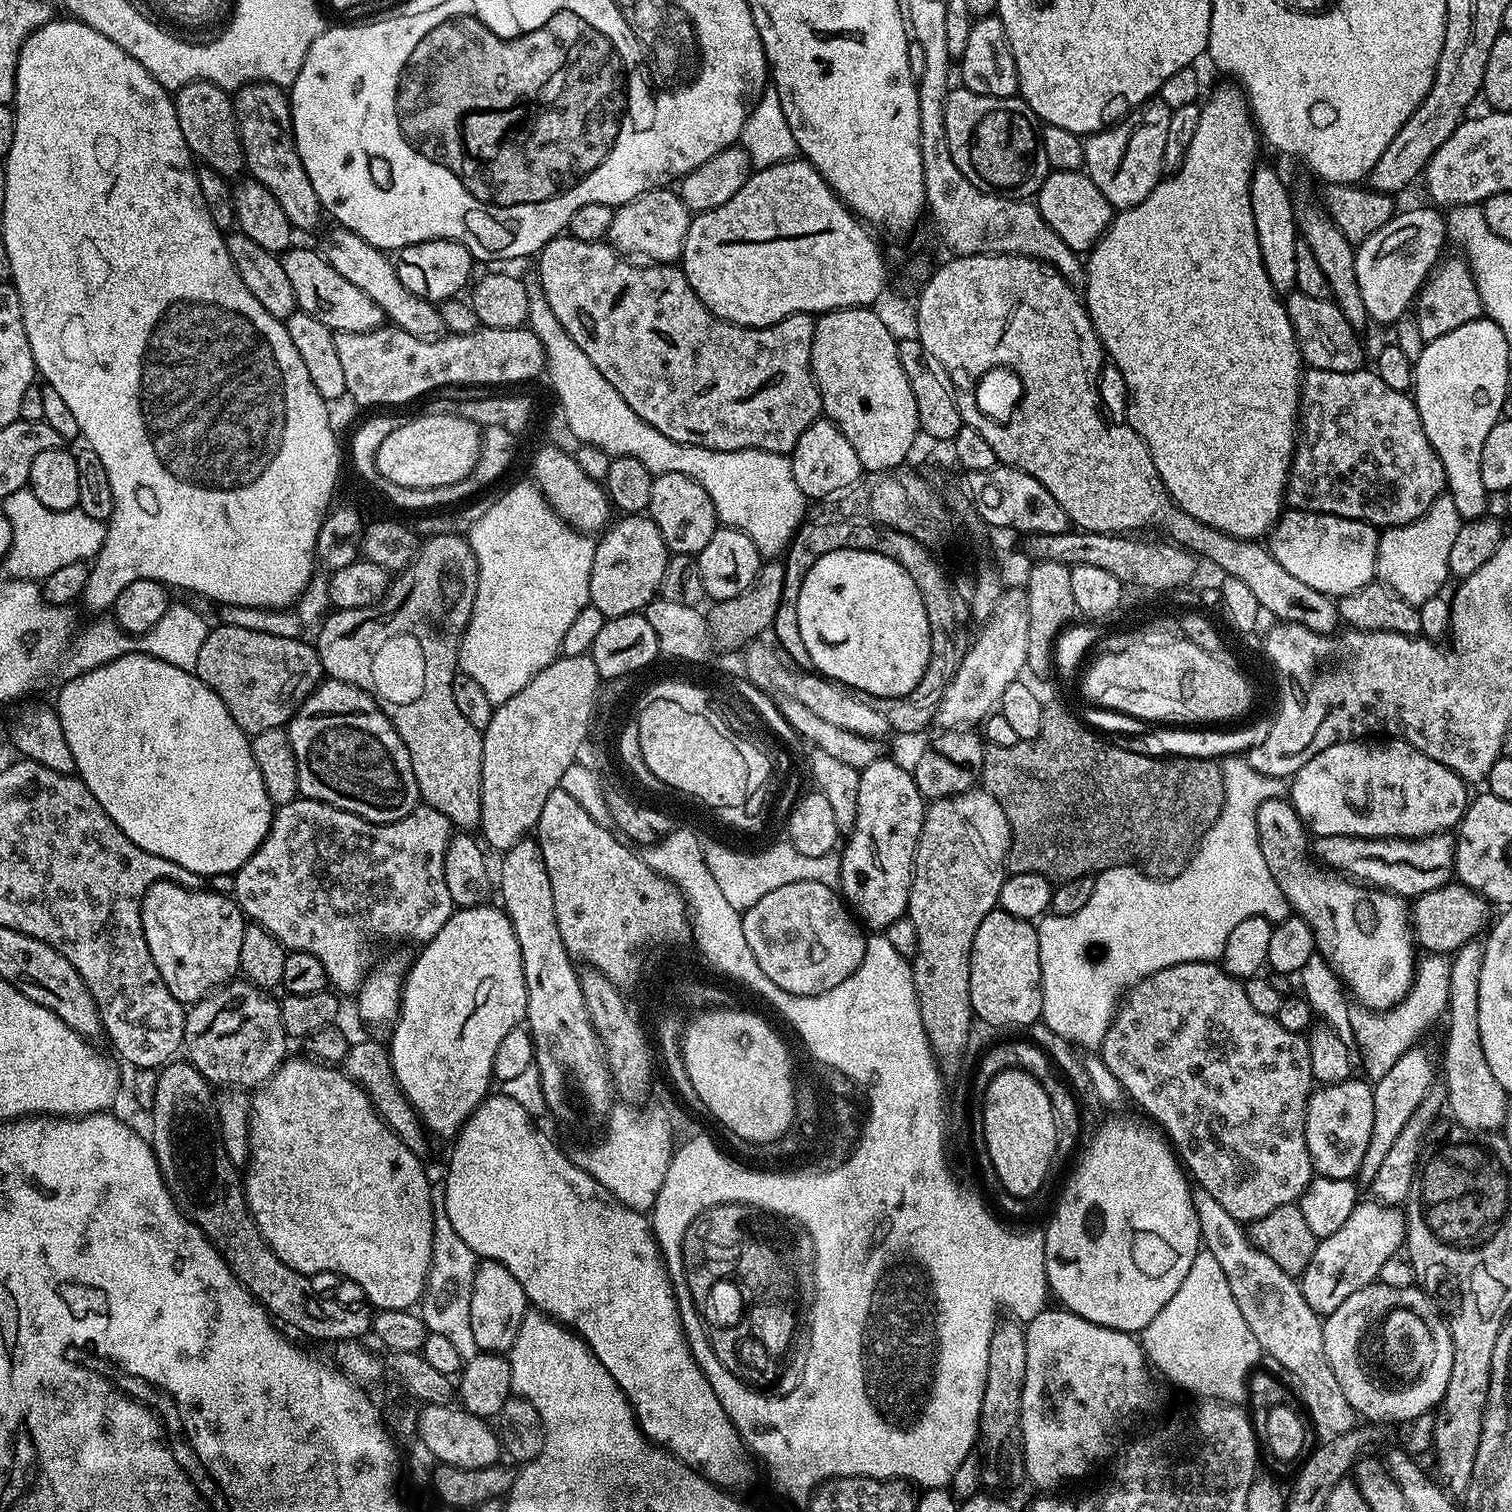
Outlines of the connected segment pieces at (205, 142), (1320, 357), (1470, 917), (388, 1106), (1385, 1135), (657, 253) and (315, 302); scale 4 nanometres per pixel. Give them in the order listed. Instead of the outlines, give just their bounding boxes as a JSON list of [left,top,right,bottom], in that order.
[[175,80,245,178],[1286,291,1365,372],[1411,882,1489,954],[342,1039,430,1157],[1358,1046,1438,1186],[606,186,689,262],[280,246,386,333]]

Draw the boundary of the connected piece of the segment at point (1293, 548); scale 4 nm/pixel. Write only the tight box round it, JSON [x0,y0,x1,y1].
[1266,510,1380,598]

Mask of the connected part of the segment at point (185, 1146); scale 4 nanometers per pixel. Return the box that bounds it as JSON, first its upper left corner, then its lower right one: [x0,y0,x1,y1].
[150,1059,374,1342]

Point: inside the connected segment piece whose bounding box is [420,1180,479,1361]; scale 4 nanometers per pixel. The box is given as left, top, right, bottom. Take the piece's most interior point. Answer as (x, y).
(445, 1307)

